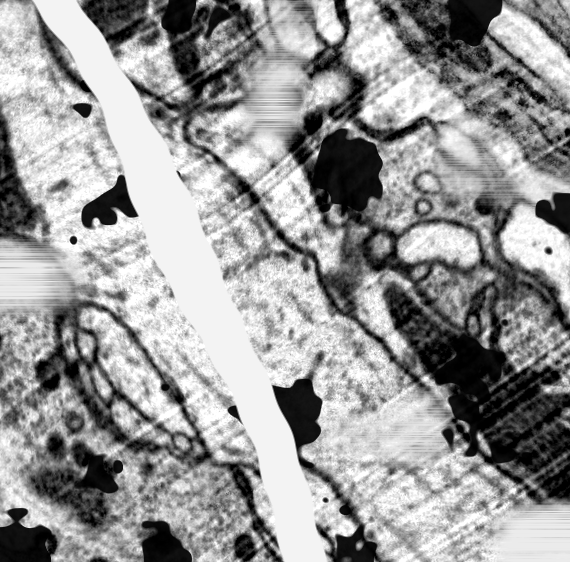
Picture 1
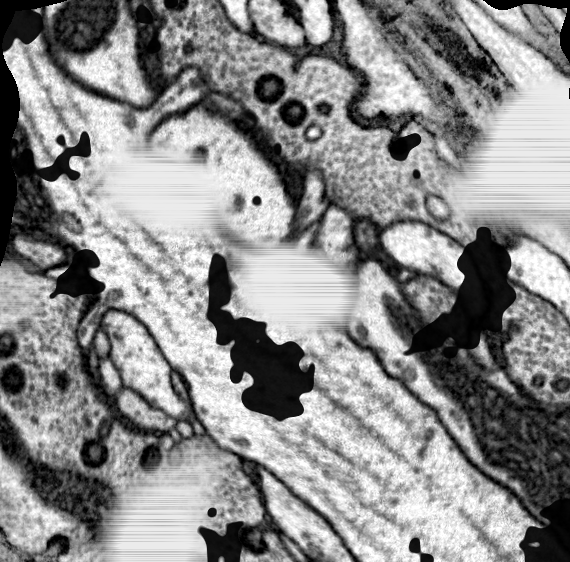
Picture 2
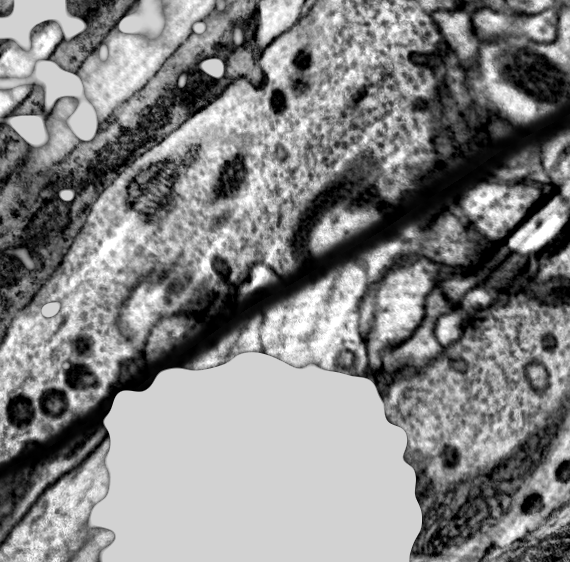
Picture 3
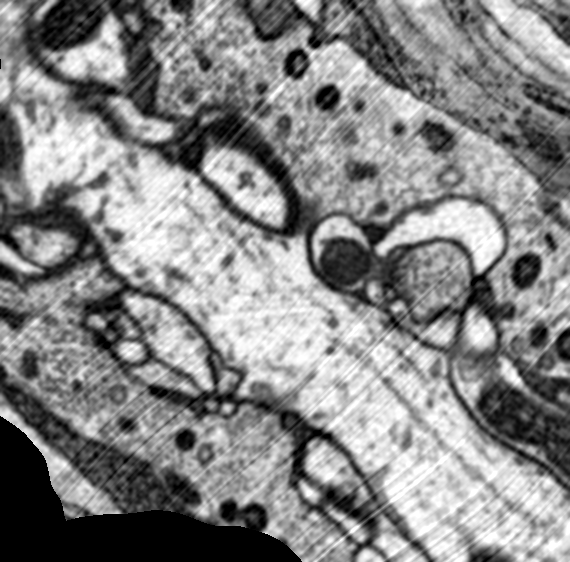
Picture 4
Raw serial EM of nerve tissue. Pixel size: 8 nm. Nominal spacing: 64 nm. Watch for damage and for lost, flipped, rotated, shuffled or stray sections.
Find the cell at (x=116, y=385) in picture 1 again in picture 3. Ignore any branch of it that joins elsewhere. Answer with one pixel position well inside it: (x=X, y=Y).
(x=398, y=304)

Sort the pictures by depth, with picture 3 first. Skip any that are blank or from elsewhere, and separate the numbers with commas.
3, 4, 2, 1

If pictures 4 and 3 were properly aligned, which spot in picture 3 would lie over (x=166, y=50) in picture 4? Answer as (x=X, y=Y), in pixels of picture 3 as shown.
(x=409, y=82)

